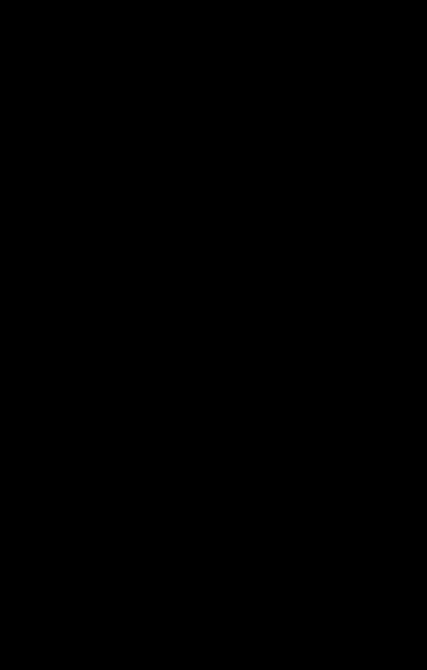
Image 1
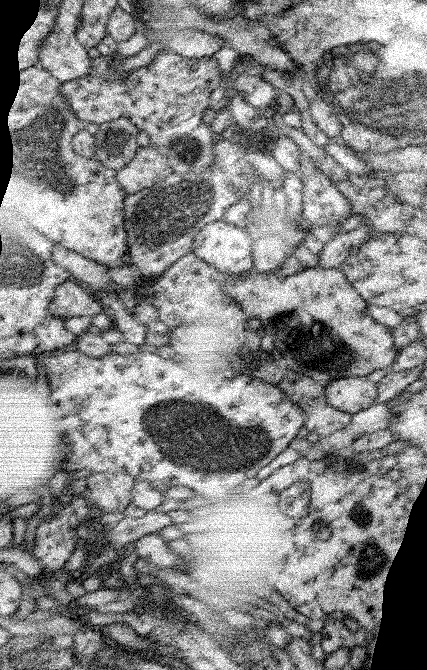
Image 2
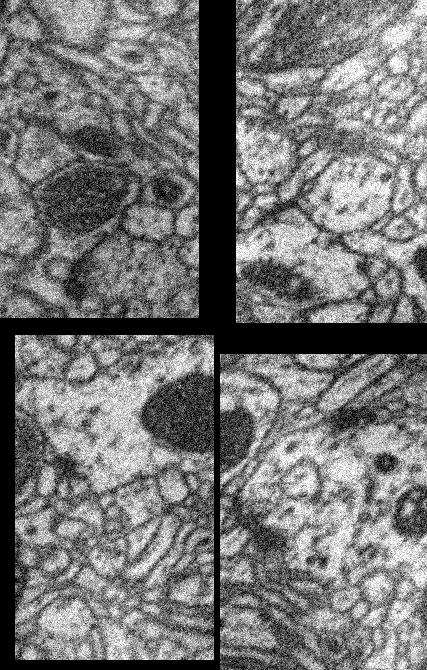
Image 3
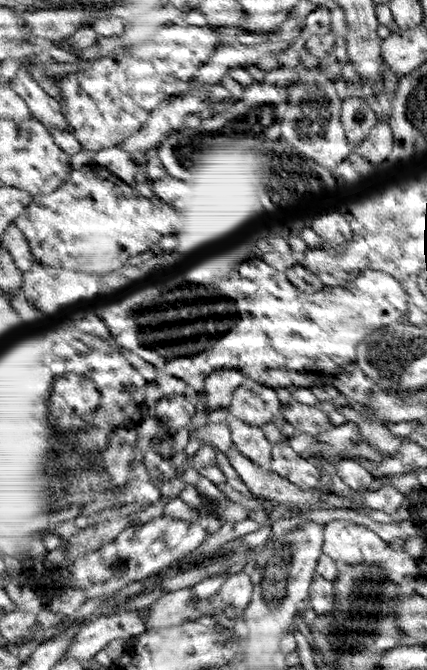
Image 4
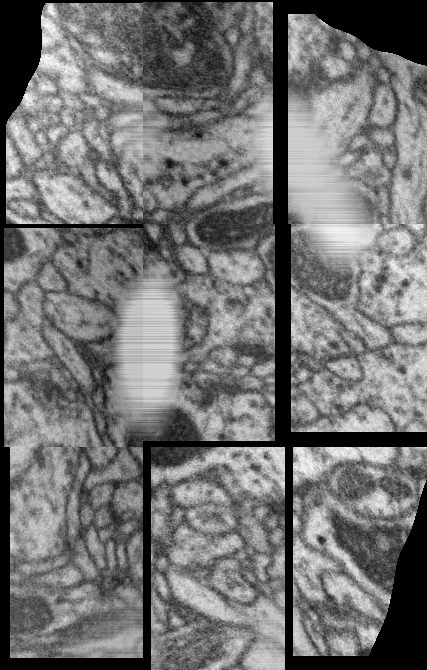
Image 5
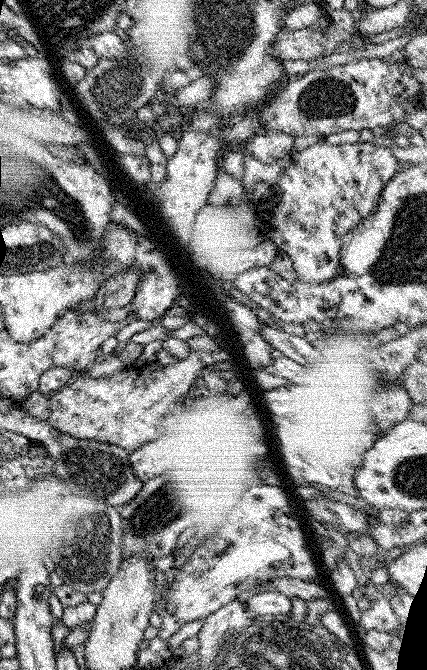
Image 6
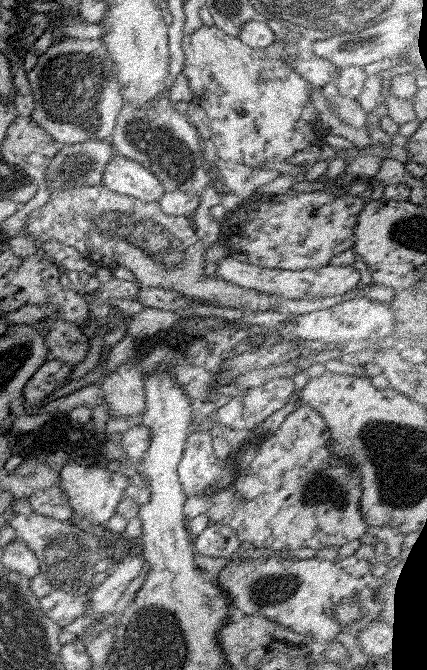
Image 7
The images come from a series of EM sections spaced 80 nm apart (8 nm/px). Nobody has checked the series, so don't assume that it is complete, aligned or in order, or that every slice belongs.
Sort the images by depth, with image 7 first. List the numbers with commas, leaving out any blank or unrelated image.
7, 6, 5, 4, 3, 2

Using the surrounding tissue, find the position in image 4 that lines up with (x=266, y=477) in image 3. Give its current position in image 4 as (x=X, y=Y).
(x=114, y=372)

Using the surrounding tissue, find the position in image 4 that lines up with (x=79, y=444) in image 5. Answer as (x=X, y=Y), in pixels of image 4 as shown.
(x=89, y=364)

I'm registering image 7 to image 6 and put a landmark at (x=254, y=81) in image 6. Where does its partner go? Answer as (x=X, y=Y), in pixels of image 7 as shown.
(x=190, y=604)

